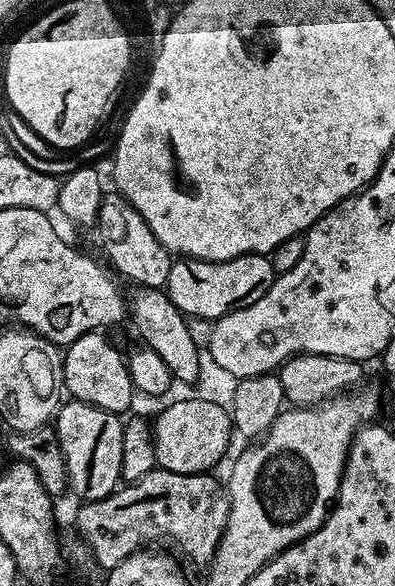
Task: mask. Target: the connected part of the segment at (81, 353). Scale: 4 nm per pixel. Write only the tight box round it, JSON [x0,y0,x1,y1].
[61,331,137,414]

